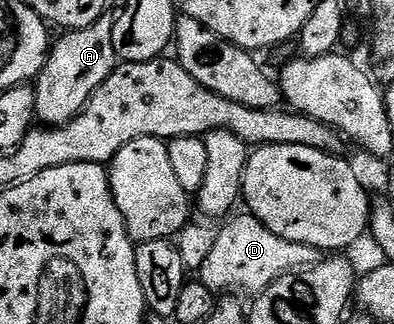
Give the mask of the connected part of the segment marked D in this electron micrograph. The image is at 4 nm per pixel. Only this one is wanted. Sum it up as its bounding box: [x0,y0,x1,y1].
[200,215,320,294]

